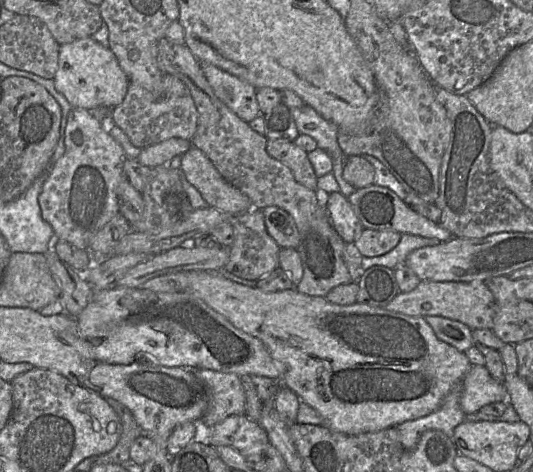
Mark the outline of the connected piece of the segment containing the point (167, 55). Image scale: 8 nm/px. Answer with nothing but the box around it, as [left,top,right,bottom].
[157,38,351,297]

